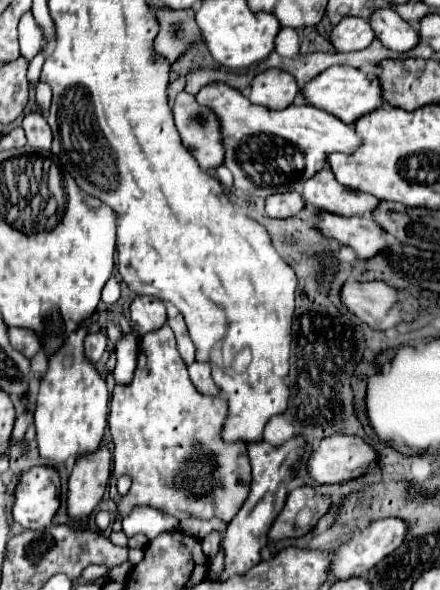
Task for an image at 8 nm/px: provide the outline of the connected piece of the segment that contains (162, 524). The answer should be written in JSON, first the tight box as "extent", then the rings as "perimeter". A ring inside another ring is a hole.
{"extent":[122,507,178,539],"perimeter":[[[134,507],[134,511],[122,519],[122,531],[126,537],[144,533],[148,539],[154,539],[154,535],[174,529],[178,529],[178,519],[152,507]]]}

